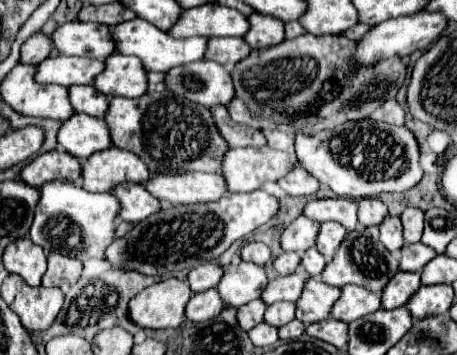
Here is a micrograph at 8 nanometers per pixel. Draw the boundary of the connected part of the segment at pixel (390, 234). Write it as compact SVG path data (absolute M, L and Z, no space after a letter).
M388 215L384 218L384 222L380 224L380 242L390 250L390 252L398 252L404 246L404 238L402 238L402 224L398 216Z

